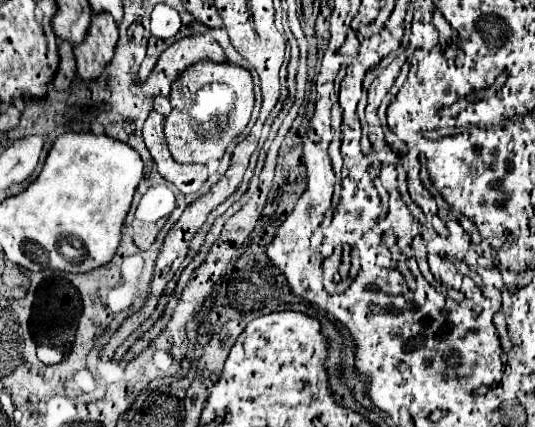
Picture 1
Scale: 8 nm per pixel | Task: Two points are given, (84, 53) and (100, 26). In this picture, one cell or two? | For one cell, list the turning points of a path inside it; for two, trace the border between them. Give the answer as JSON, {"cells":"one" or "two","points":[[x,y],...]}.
{"cells":"one","points":[[94,29]]}

